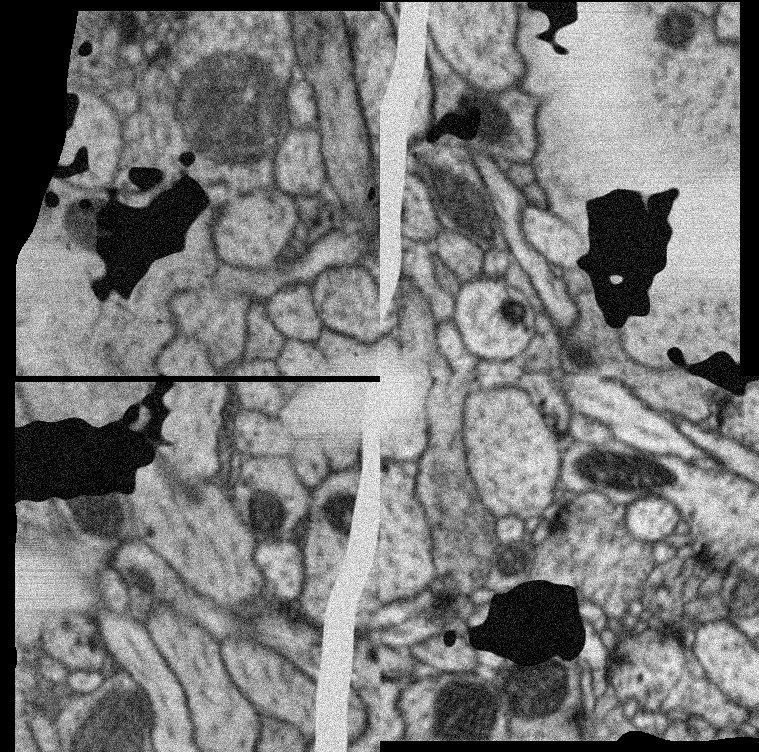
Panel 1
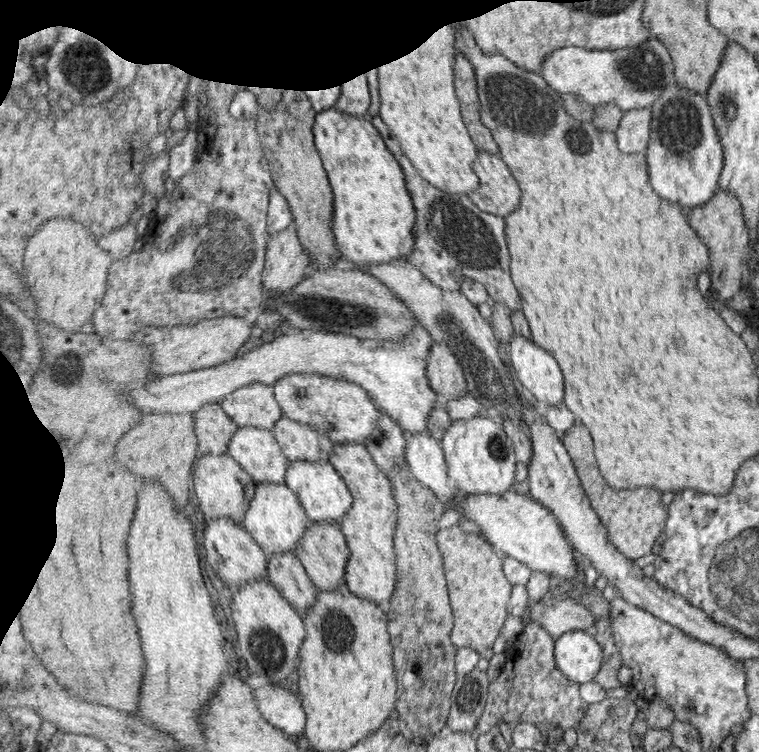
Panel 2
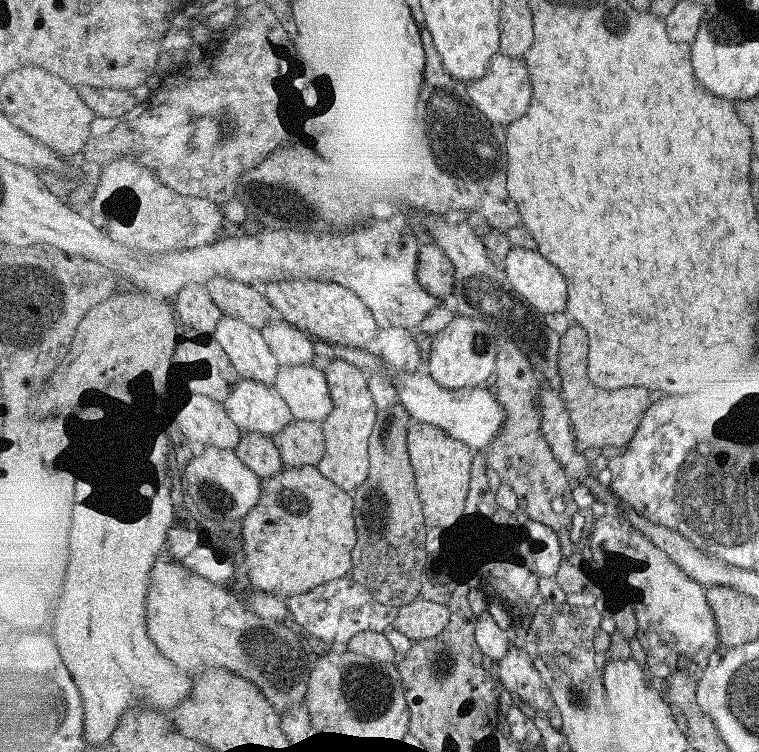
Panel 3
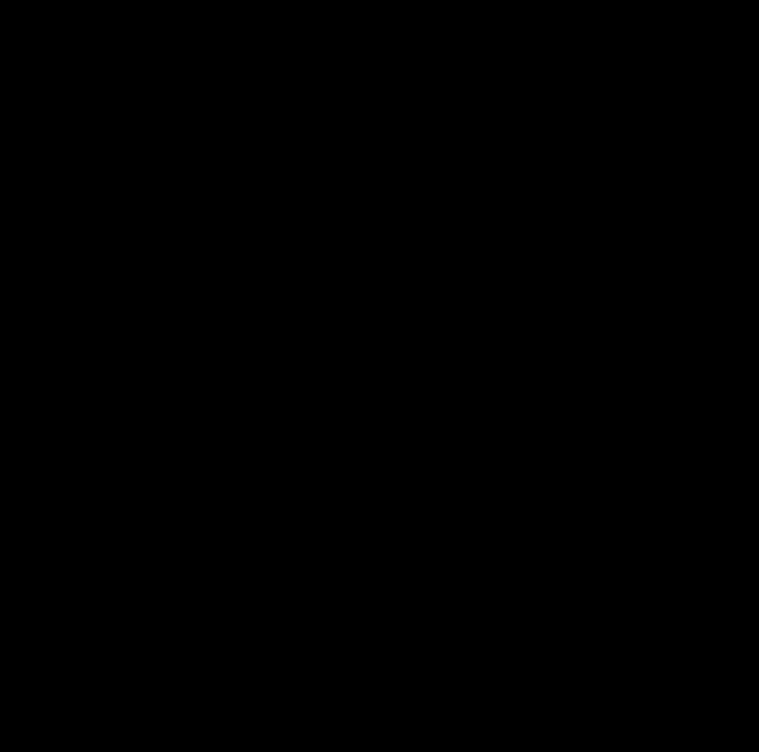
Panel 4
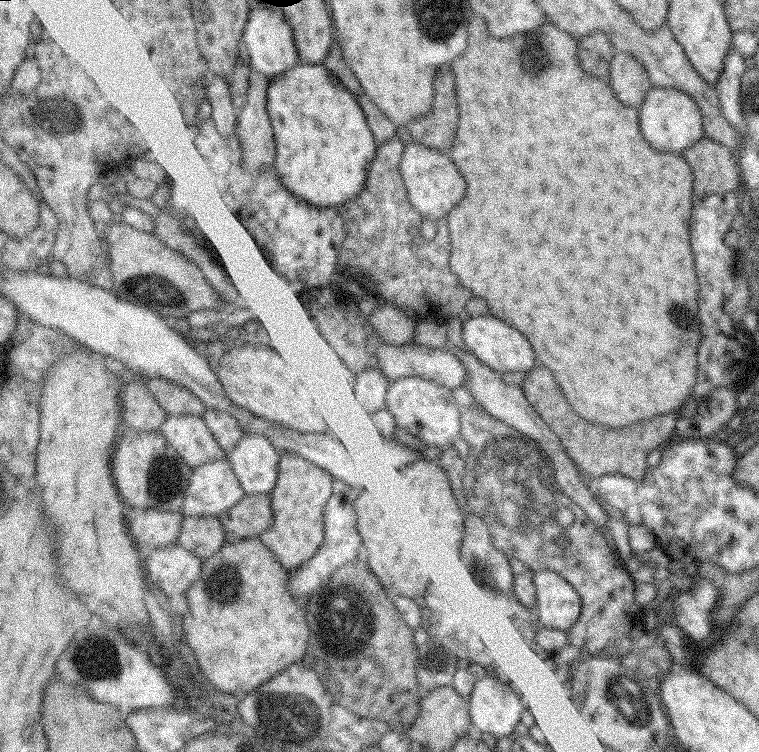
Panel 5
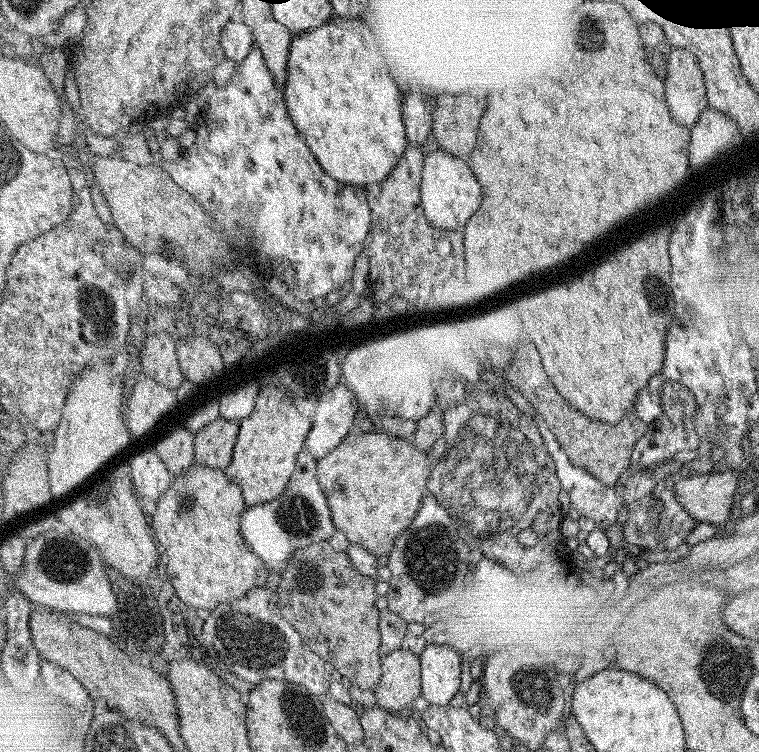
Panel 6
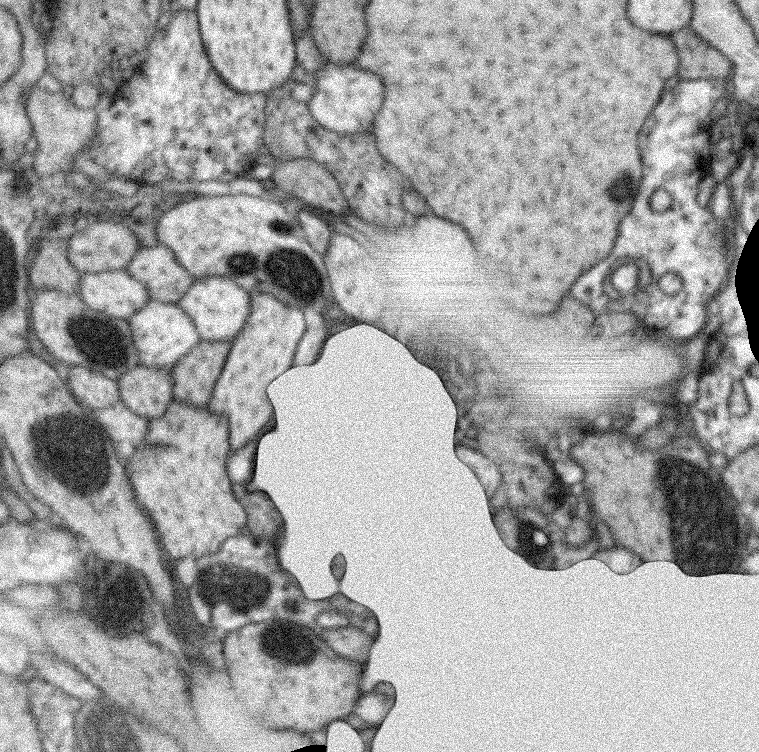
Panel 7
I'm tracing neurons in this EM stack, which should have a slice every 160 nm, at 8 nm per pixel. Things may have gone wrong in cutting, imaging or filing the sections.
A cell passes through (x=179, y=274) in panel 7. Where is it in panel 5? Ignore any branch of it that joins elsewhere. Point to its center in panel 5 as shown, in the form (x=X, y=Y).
(x=228, y=432)

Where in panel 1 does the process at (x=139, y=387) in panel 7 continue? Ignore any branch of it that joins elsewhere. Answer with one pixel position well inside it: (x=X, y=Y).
(x=310, y=458)

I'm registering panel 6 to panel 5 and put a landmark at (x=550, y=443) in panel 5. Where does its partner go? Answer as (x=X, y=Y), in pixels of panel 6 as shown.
(x=535, y=436)

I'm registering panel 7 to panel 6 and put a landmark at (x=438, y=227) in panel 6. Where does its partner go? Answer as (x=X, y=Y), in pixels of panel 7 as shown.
(x=340, y=117)

